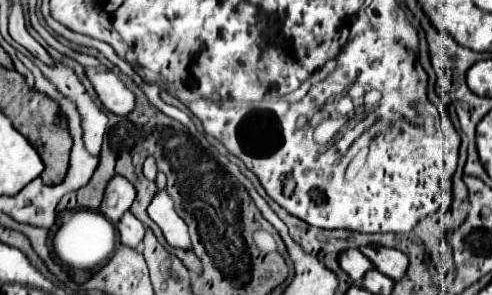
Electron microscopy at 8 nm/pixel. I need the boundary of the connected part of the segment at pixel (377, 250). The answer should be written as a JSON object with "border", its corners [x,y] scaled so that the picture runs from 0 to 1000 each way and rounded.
{"border":[[[740,831],[732,851],[756,885],[760,912],[780,925],[793,946],[813,946],[821,932],[821,912],[829,905],[829,878],[821,878],[821,858],[809,844],[776,837],[776,831]]]}

